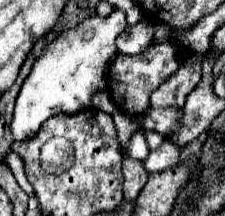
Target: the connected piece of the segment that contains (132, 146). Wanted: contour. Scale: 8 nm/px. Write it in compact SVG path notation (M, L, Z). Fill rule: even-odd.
M142 130L132 136L132 140L130 140L130 144L128 144L126 150L128 150L128 154L130 154L132 158L136 158L136 160L144 160L144 158L150 154L150 146L148 146L148 142L144 140Z

